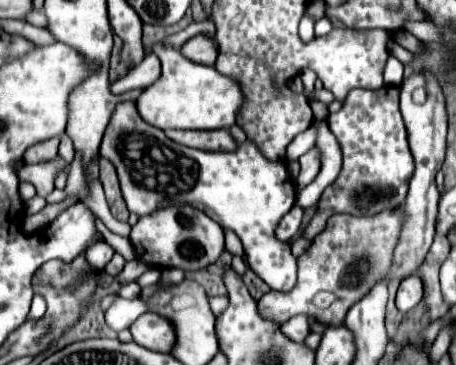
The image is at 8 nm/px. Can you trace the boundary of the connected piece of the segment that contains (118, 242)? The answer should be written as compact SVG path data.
M96 218L96 228L102 234L104 240L126 261L134 259L134 246L129 238L121 237L109 231L100 218Z

